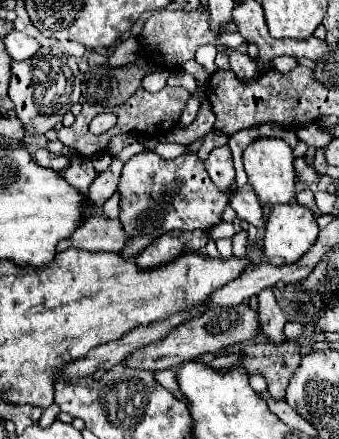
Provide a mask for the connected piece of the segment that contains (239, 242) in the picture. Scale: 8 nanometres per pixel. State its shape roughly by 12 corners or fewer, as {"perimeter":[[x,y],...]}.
{"perimeter":[[244,230],[232,236],[234,256],[246,258],[248,234]]}

